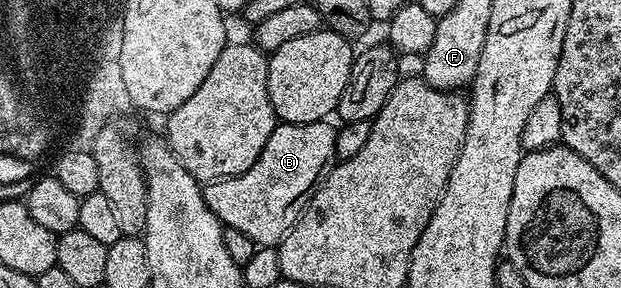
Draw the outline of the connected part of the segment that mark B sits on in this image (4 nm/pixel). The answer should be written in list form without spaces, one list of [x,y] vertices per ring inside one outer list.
[[[331,121],[311,122],[310,124],[294,124],[293,122],[280,122],[274,128],[274,132],[270,132],[270,140],[266,140],[266,148],[262,148],[262,152],[258,156],[258,160],[254,160],[254,164],[250,164],[250,168],[246,168],[246,172],[237,174],[235,178],[218,178],[215,182],[207,183],[203,187],[204,199],[206,204],[214,216],[218,216],[218,220],[223,222],[225,227],[238,232],[246,232],[246,236],[250,236],[250,240],[254,240],[257,247],[276,246],[292,229],[292,225],[300,219],[300,213],[308,207],[308,201],[318,192],[318,188],[328,179],[328,173],[332,171],[332,167],[336,165],[338,159],[336,157],[336,132],[337,127],[331,126]]]

